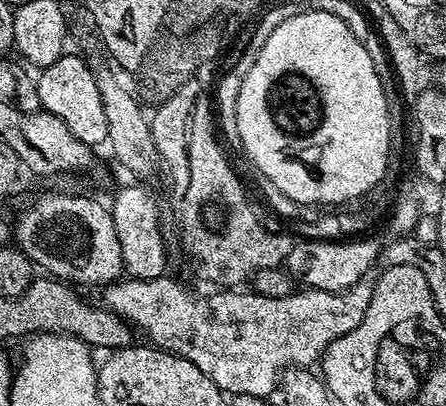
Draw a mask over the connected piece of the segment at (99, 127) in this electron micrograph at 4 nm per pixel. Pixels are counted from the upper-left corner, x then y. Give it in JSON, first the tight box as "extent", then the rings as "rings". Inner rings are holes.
{"extent":[37,55,107,147],"rings":[[[62,55],[50,66],[40,70],[37,86],[42,110],[50,113],[52,117],[63,119],[63,123],[67,123],[75,139],[87,143],[90,147],[97,147],[100,141],[102,144],[106,140],[107,119],[101,98],[101,88],[97,86],[97,80],[93,77],[93,69],[85,66],[83,58]]]}

